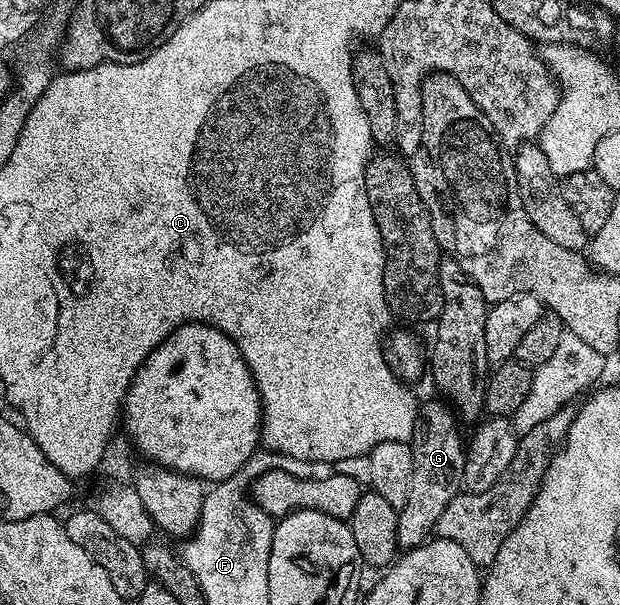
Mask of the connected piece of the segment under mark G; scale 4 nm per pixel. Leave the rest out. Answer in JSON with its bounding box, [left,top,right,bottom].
[397,401,465,552]

